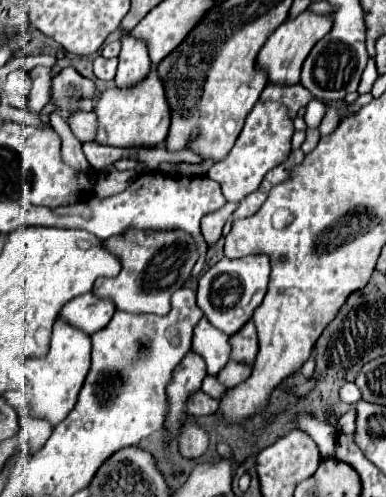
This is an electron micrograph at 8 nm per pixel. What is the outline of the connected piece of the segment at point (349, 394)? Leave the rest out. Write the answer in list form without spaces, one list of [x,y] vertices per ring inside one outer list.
[[[346,383],[346,385],[340,389],[340,399],[342,399],[344,403],[348,403],[348,405],[356,405],[356,403],[362,399],[362,395],[360,395],[360,389],[358,389],[354,383]]]

